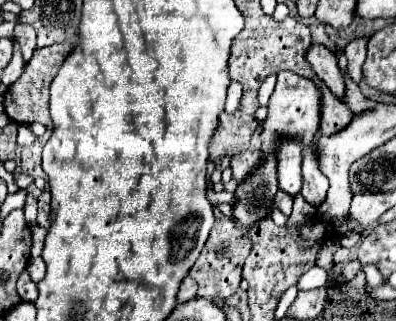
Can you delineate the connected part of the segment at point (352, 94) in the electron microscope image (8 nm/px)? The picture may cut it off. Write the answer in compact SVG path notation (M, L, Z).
M347 72L343 74L343 78L345 78L345 96L343 96L343 100L345 100L345 104L347 104L355 114L361 114L361 112L365 112L365 110L377 108L379 102L367 98L367 96L359 90L359 84L353 82Z

